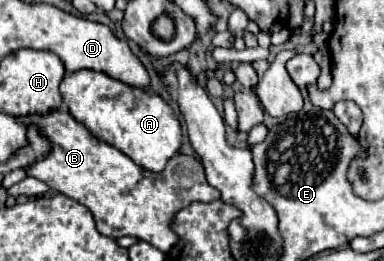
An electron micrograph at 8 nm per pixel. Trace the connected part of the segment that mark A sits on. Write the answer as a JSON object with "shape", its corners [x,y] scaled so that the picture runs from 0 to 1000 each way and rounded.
{"shape":[[[237,264],[169,287],[154,349],[180,433],[206,471],[216,471],[242,525],[294,556],[383,655],[419,663],[430,625],[471,563],[471,479],[451,418],[404,356],[326,326],[273,280]]]}

